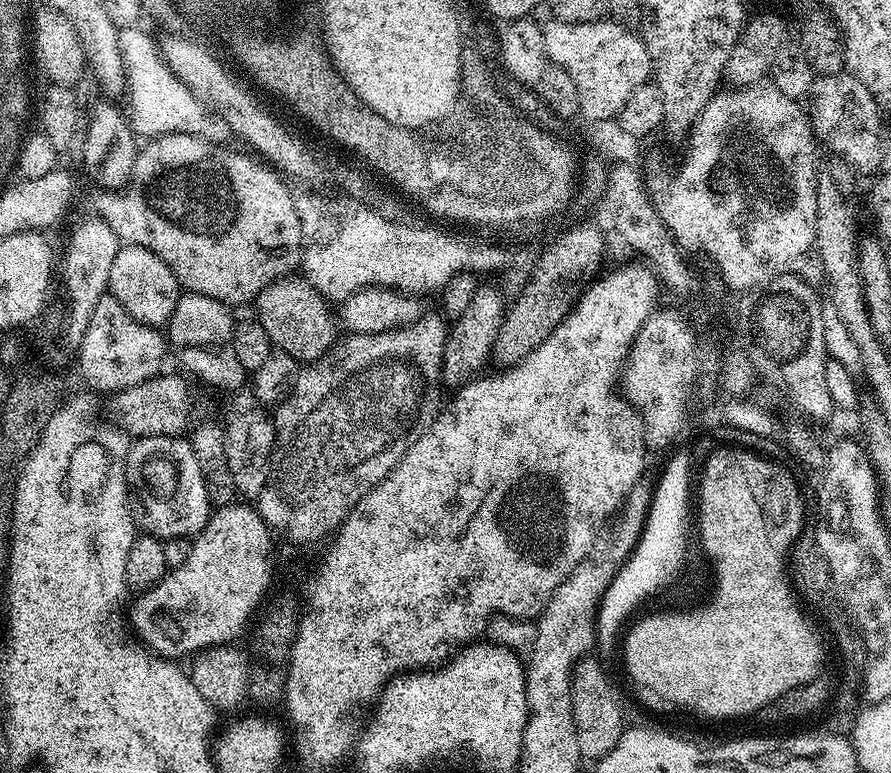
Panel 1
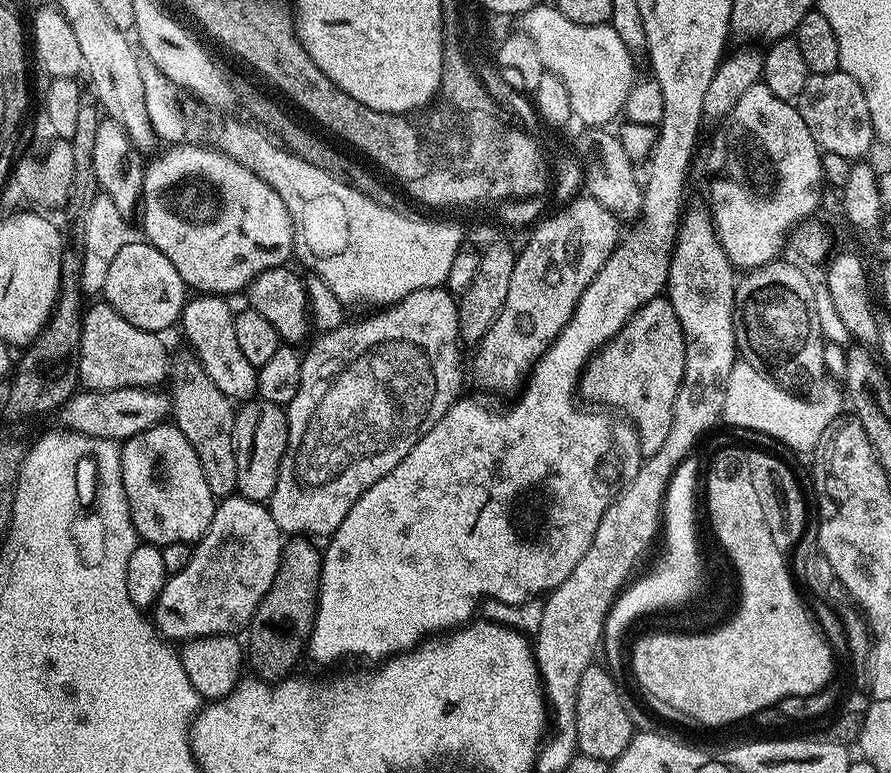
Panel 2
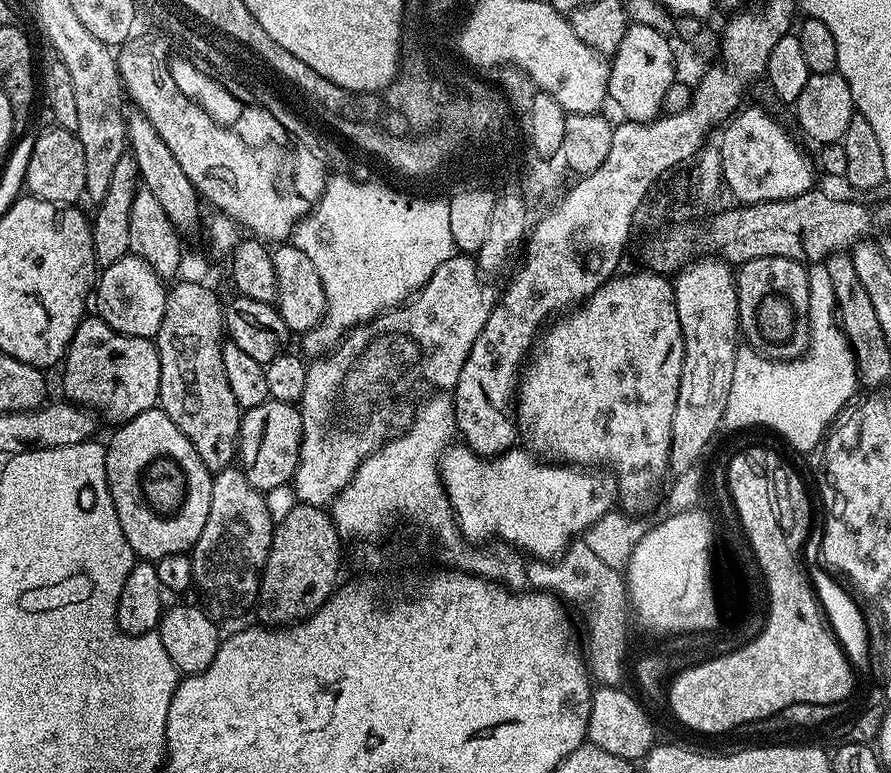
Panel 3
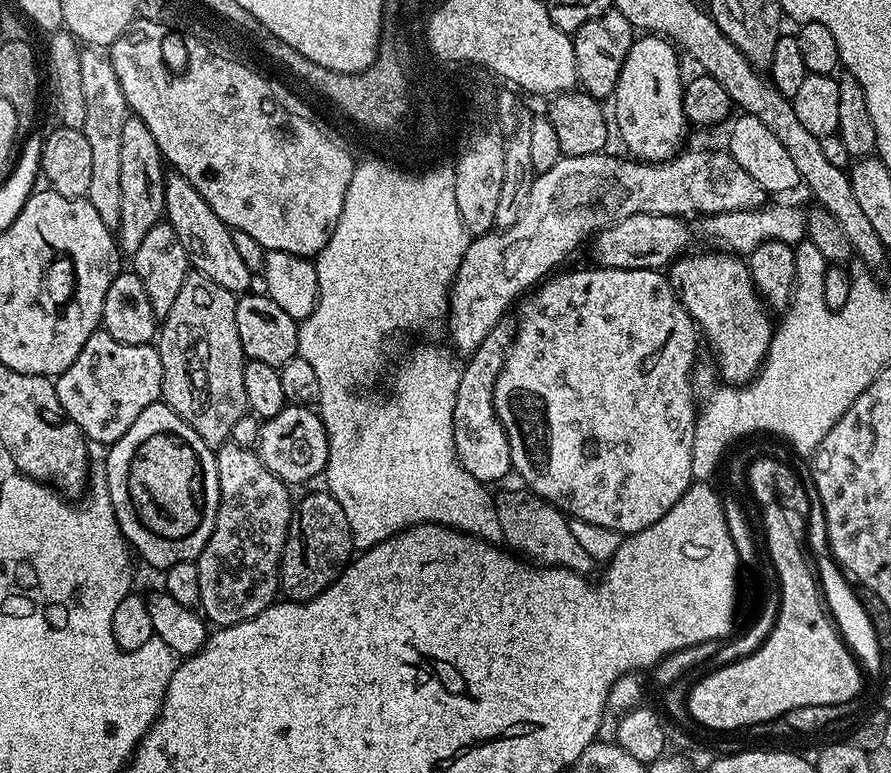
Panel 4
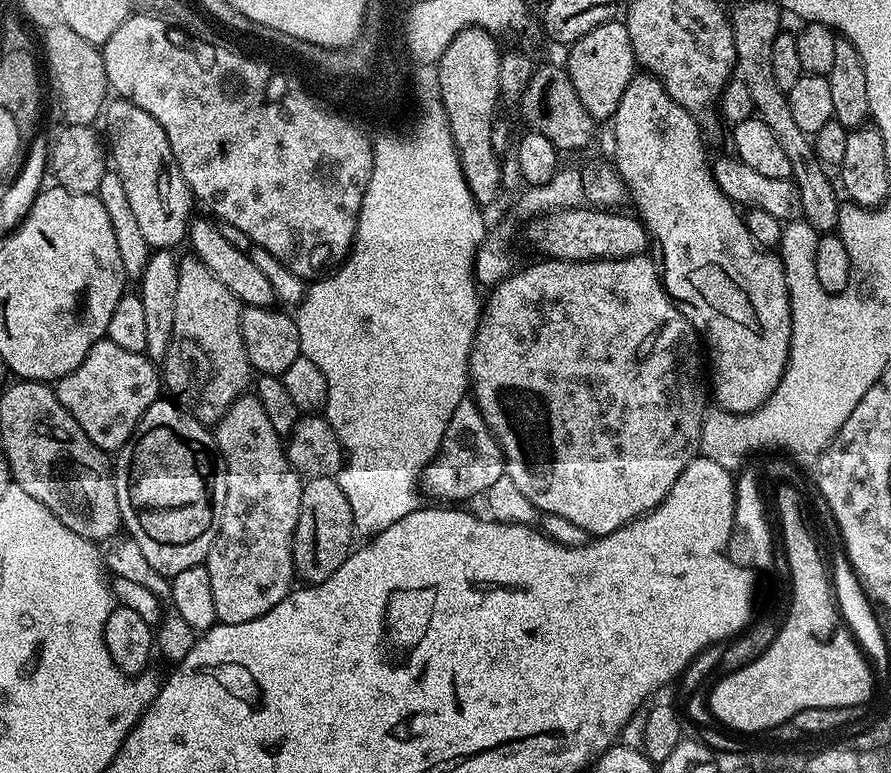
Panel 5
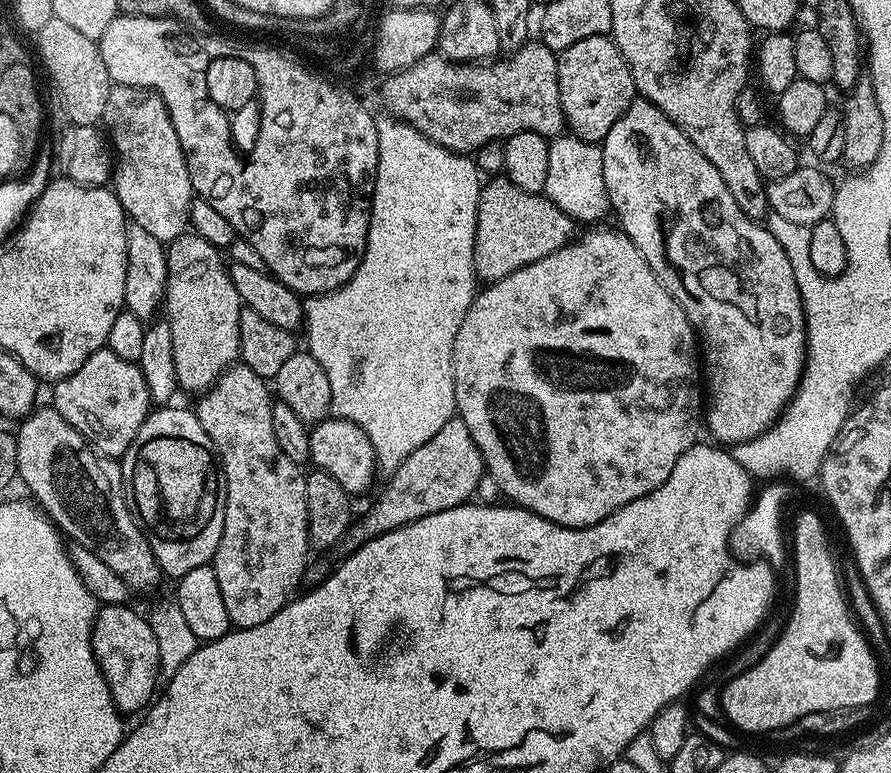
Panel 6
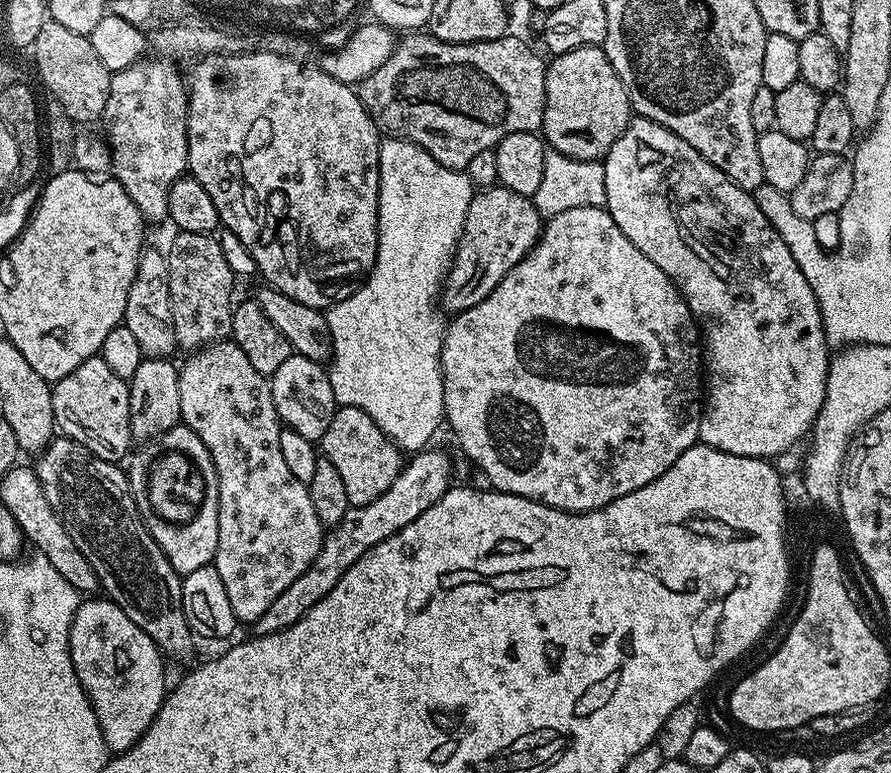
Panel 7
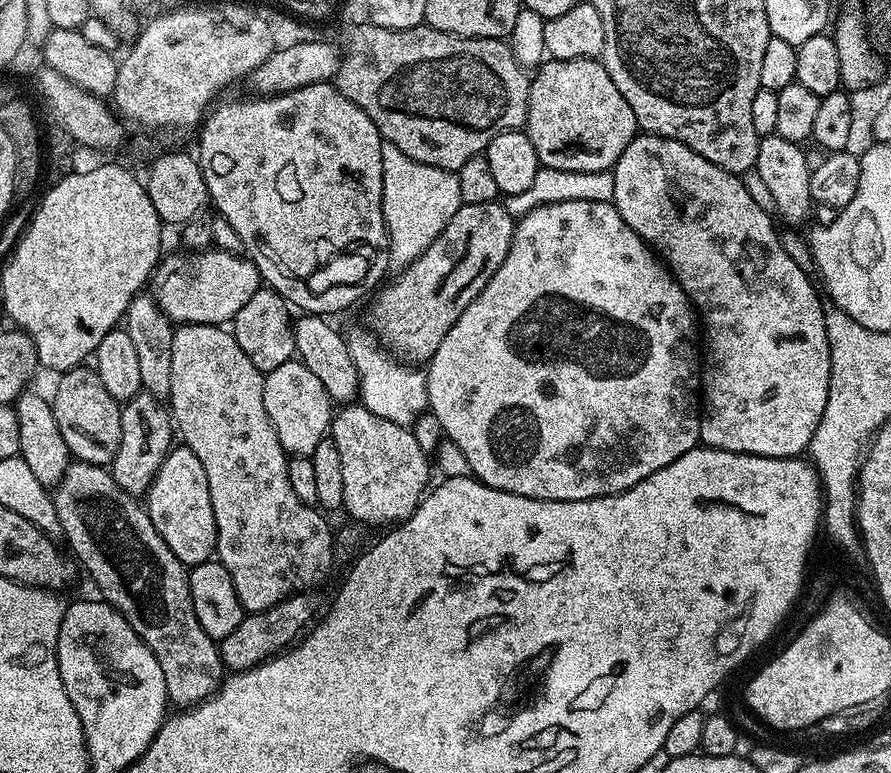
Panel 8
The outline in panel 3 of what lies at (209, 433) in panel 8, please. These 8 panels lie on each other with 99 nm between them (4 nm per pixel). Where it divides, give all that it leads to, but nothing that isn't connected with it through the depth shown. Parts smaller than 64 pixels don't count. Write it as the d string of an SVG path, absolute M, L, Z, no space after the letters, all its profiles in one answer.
M239 467L223 468L212 478L212 497L210 498L210 514L206 514L206 526L202 526L202 534L198 534L198 542L190 550L192 557L192 579L195 587L204 591L204 596L216 608L225 608L228 612L236 612L239 608L248 608L257 603L260 594L260 575L268 561L272 549L272 533L274 516L268 509L269 497L250 486L246 474Z

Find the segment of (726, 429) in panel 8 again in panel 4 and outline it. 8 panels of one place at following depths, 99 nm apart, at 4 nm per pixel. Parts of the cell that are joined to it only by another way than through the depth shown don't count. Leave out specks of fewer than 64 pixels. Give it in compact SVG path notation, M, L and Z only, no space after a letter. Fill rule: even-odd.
M644 34L639 38L633 39L630 46L630 54L626 54L626 62L622 66L622 70L618 74L618 82L614 93L614 101L616 100L616 120L614 116L614 128L620 131L620 140L628 147L627 155L635 158L640 162L663 162L679 153L684 140L684 124L686 125L686 117L684 114L684 84L680 80L680 60L676 57L677 49L663 35L660 34ZM704 250L697 256L685 254L675 261L670 268L672 289L680 299L680 305L688 311L693 324L708 339L710 347L716 351L714 363L718 369L721 381L732 386L744 386L760 370L764 359L768 357L768 347L772 341L774 320L772 322L769 309L752 281L752 273L745 261L739 255L719 250Z

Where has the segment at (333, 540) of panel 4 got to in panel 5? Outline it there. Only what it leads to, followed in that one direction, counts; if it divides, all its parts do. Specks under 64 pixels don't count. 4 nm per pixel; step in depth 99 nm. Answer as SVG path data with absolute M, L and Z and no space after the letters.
M309 476L302 483L302 502L298 506L298 526L292 535L292 571L305 585L320 584L353 551L352 536L356 532L350 502L342 494L342 486L331 476Z

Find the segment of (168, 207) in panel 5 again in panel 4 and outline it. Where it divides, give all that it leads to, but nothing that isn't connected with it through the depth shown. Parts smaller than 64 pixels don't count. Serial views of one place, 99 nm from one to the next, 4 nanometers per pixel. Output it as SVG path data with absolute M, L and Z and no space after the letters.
M130 118L122 126L122 163L119 181L122 186L122 214L118 229L118 247L121 253L131 254L138 250L142 238L164 216L164 178L166 164L154 142L154 134L146 130L146 122Z

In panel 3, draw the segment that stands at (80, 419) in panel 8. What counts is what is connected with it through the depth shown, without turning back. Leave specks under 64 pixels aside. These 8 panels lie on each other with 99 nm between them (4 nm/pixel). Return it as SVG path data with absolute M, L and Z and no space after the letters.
M88 314L81 320L78 330L74 334L74 338L68 347L68 354L62 361L62 369L64 368L64 392L69 401L74 404L79 404L81 408L91 408L93 412L104 416L108 420L116 420L115 422L123 422L133 420L138 414L142 414L146 410L157 407L160 398L160 359L158 358L158 350L155 343L149 338L138 338L137 336L127 336L121 332L115 332L105 320L101 320L99 315Z

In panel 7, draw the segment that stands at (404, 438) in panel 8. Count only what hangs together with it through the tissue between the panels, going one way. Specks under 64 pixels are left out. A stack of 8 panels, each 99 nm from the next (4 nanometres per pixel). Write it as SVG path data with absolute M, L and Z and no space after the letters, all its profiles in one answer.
M337 407L334 418L318 441L323 459L334 462L342 482L346 486L346 498L349 505L374 502L398 478L402 467L401 449L393 440L384 435L384 431L366 414L357 408Z

